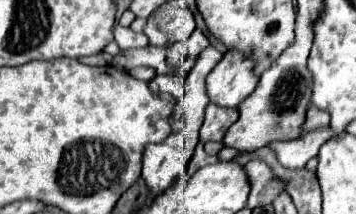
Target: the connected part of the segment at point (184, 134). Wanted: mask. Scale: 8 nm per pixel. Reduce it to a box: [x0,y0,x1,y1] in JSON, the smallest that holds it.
[143,46,223,198]

